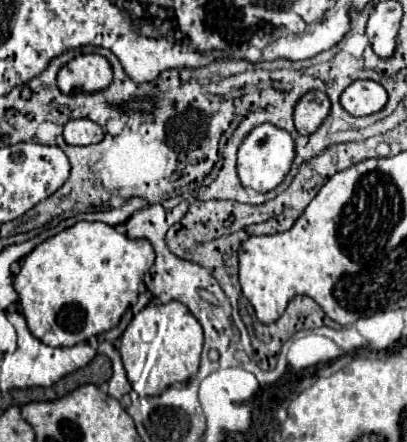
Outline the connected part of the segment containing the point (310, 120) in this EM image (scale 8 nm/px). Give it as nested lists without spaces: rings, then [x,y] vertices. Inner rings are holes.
[[[324,92],[304,94],[294,108],[294,124],[300,134],[312,134],[320,128],[330,112],[330,100]]]

